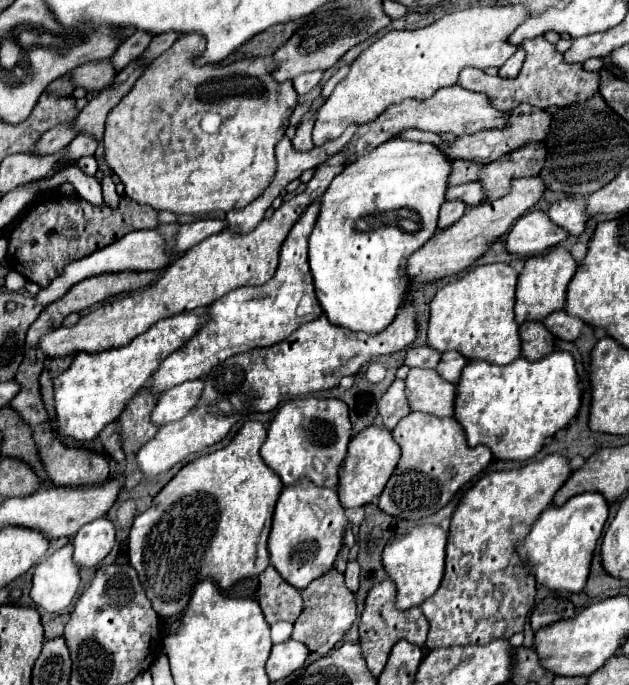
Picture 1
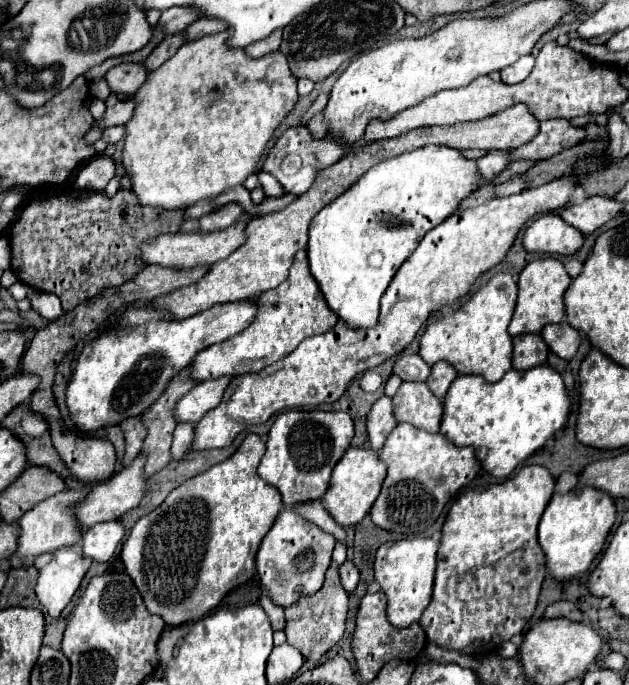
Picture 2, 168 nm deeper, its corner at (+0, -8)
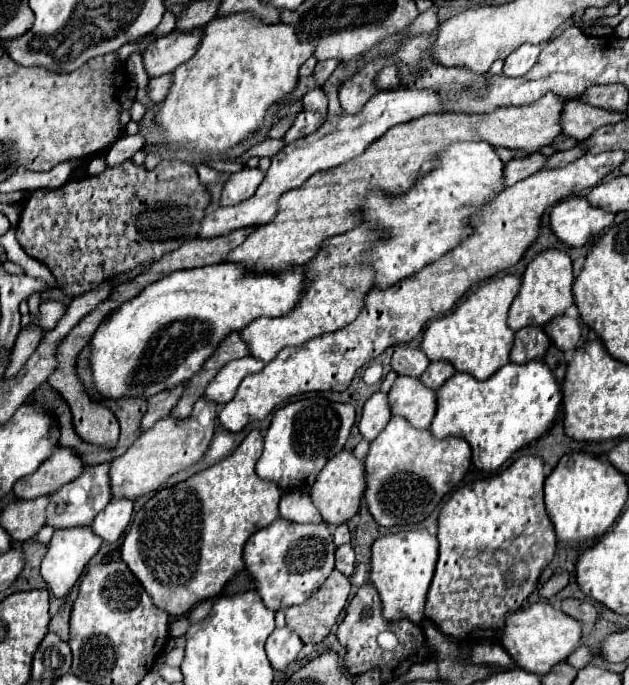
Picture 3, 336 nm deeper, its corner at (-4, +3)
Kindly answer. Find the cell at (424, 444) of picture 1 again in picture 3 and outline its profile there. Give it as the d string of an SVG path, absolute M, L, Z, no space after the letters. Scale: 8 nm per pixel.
M392 417L386 429L370 441L370 451L364 459L364 469L366 469L366 503L376 519L378 525L382 527L394 527L394 525L414 525L424 521L444 499L446 493L454 489L454 485L466 475L470 467L470 447L464 439L436 439L430 431L426 429L414 429L404 417Z

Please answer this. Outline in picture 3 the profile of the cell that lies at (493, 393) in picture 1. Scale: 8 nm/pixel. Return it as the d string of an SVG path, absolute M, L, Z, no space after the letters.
M542 361L524 365L508 363L486 381L476 381L468 373L454 373L436 391L436 417L432 419L430 431L436 439L460 437L468 441L474 467L496 471L512 453L548 431L560 409L560 401L560 387Z

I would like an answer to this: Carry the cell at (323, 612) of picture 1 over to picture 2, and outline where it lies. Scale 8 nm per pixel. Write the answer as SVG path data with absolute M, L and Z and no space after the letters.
M332 562L324 586L308 598L300 598L296 604L286 608L286 636L288 644L298 648L306 660L322 660L324 654L344 636L346 630L346 618L348 618L348 592L340 584L338 566Z

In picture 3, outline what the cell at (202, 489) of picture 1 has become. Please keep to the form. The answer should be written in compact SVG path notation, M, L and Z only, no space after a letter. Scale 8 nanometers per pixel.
M250 431L232 455L224 457L216 465L196 473L194 477L174 487L160 489L134 515L124 535L120 555L122 561L128 565L128 569L132 569L132 573L138 577L138 581L142 583L142 587L152 597L152 603L158 609L164 609L168 615L174 617L184 617L200 601L216 597L230 577L244 571L244 559L242 559L244 543L258 529L264 529L278 519L280 489L276 483L260 479L254 471L260 455L262 455L262 435L260 431Z

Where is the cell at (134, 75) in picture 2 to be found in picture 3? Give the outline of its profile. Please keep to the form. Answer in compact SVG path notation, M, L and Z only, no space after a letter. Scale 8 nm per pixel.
M202 29L198 33L176 33L156 39L144 53L144 67L150 77L160 77L174 71L188 61L202 41Z

